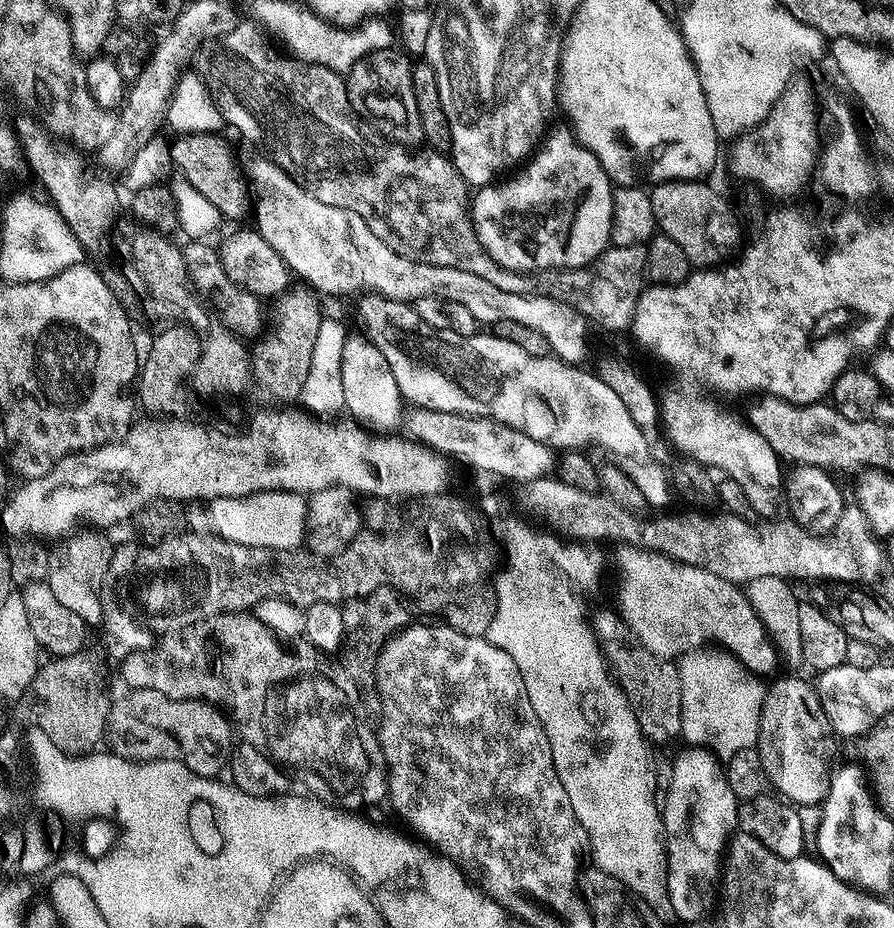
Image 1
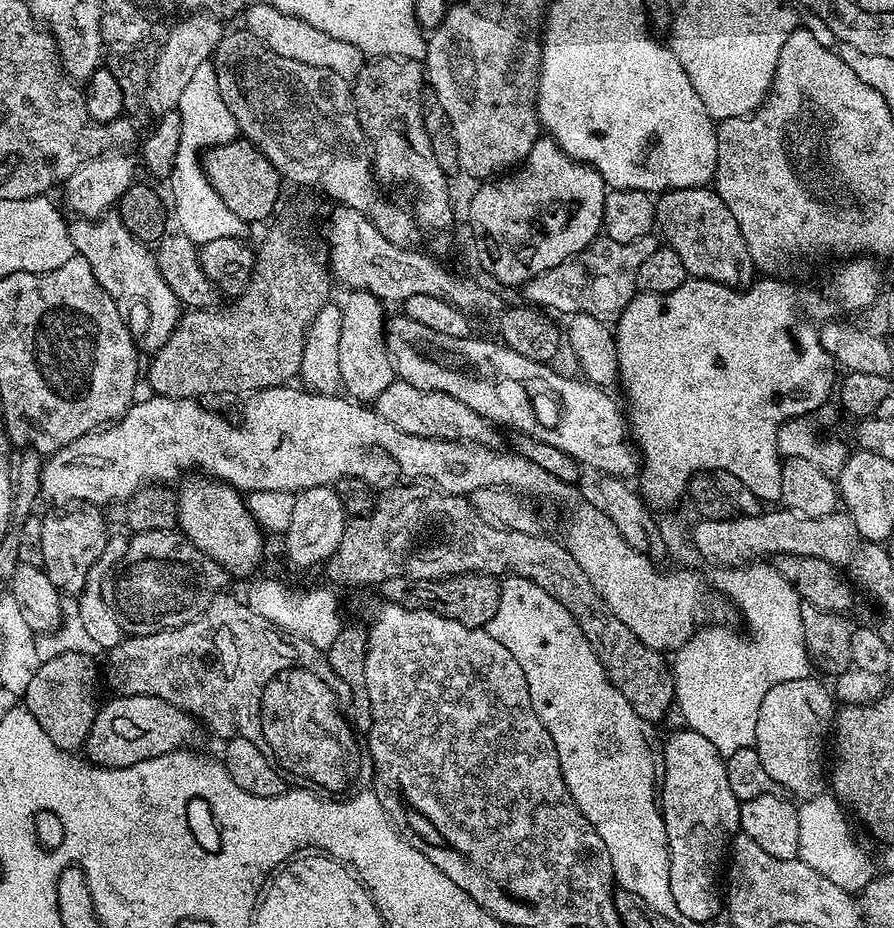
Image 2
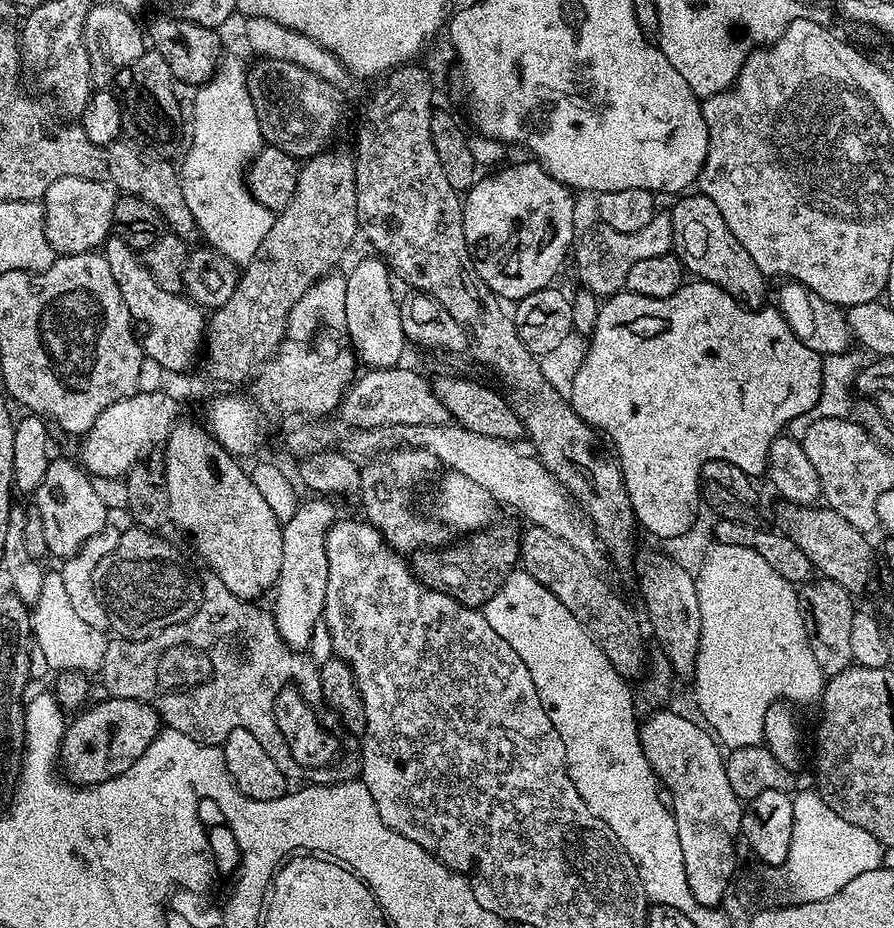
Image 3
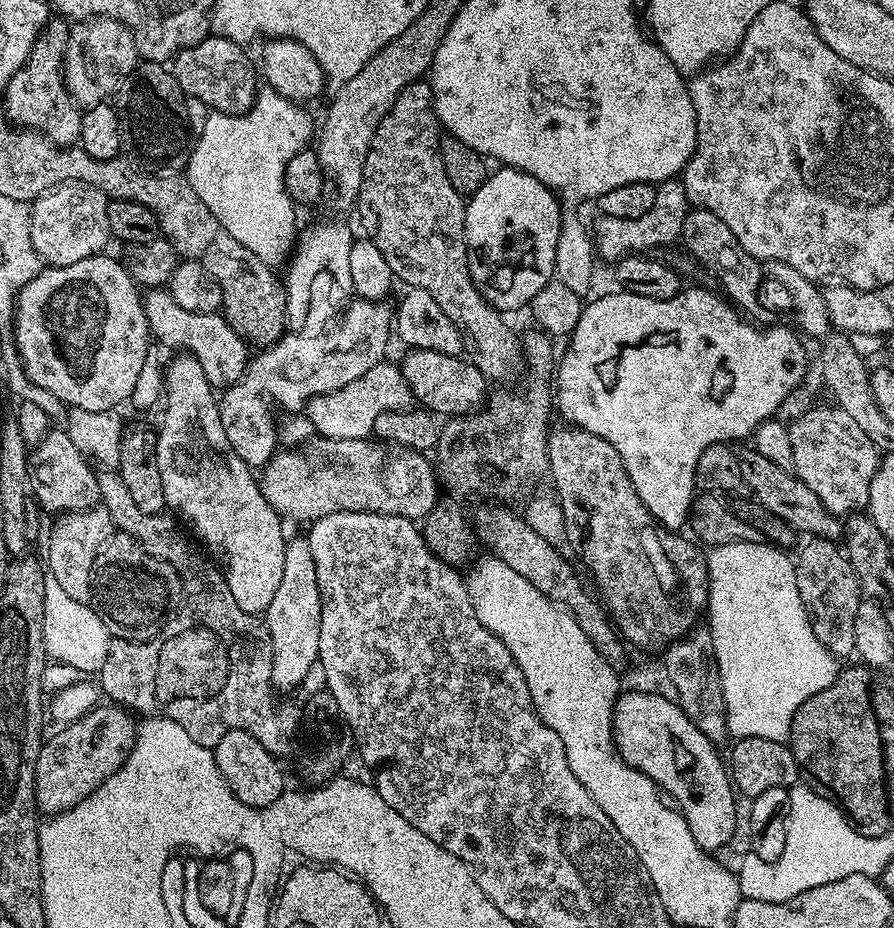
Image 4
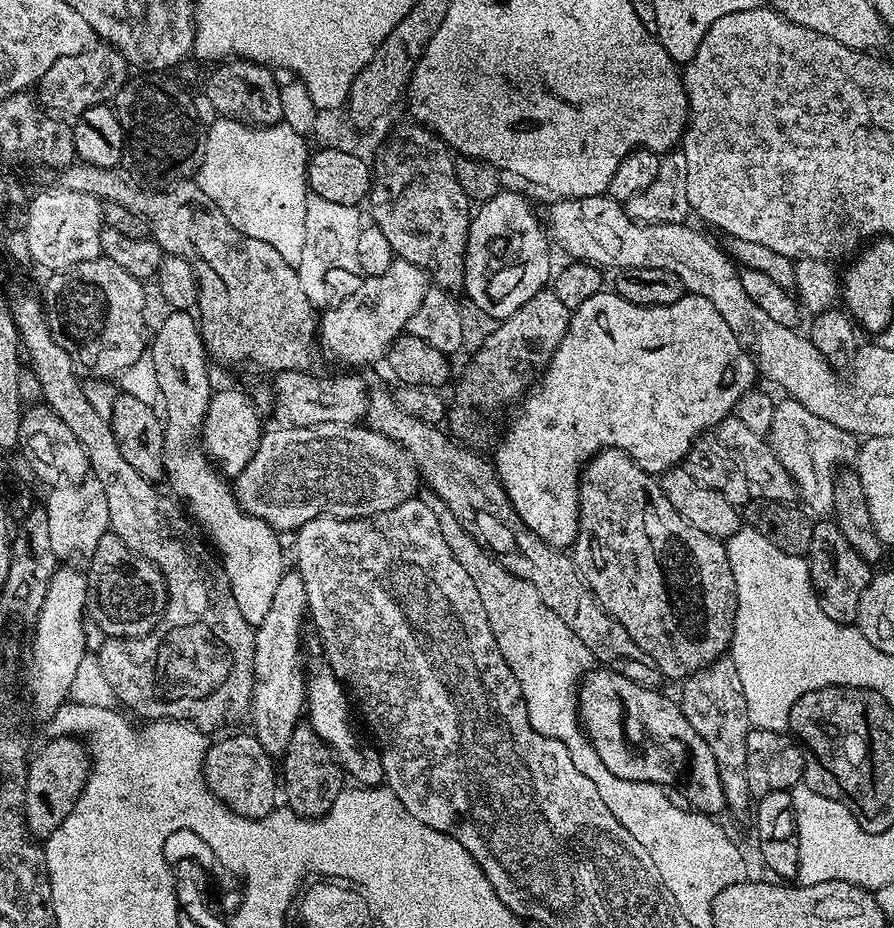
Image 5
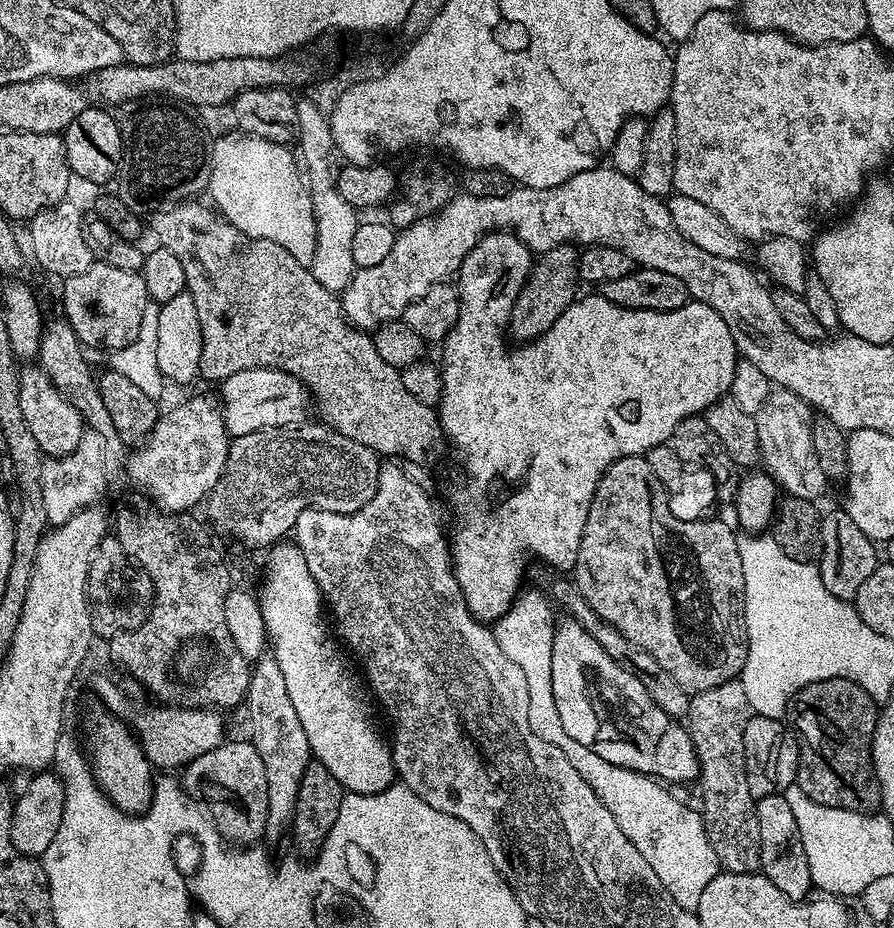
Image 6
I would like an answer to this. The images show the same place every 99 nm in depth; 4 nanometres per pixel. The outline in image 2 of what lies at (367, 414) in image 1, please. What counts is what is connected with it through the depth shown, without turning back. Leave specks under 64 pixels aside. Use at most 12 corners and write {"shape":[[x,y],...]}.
{"shape":[[352,290],[342,304],[343,391],[374,402],[397,379],[385,305]]}

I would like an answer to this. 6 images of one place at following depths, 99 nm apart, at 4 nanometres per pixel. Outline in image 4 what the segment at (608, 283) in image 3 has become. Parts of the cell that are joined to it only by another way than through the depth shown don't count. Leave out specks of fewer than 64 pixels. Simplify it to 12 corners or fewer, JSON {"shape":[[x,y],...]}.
{"shape":[[664,180],[642,218],[595,217],[595,253],[615,262],[680,240],[690,205]]}

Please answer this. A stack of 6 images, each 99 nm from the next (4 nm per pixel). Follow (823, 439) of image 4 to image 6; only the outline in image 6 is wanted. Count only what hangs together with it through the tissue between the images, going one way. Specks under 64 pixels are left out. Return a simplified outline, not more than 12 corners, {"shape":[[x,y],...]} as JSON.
{"shape":[[776,388],[755,417],[760,458],[787,495],[819,501],[813,409]]}

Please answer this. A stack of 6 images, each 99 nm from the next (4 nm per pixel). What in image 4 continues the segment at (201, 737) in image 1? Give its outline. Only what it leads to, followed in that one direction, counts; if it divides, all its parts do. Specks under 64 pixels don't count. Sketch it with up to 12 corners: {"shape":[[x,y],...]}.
{"shape":[[97,706],[41,743],[36,807],[78,806],[126,762],[138,720]]}

